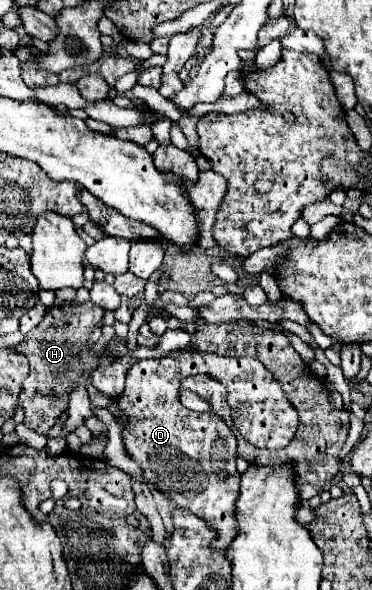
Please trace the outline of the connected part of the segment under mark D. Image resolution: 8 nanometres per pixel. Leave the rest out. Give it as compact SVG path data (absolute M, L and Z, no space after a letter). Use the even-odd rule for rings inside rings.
M177 349L171 351L165 357L159 359L139 359L127 369L127 381L125 381L125 391L117 399L119 411L127 417L127 425L121 425L123 433L123 443L133 461L137 461L143 469L143 479L159 489L163 495L173 501L175 507L189 509L197 517L209 521L213 529L219 531L217 547L223 549L227 547L235 533L237 533L237 519L235 519L235 509L237 509L237 497L239 497L239 485L241 485L241 475L235 467L237 461L237 437L233 431L227 427L227 423L217 417L215 413L199 413L189 411L183 407L179 401L177 393L177 383L193 373L213 373L213 369L221 369L221 373L269 373L267 367L261 365L257 359L247 359L247 357L221 357L217 353L193 353L193 349Z

